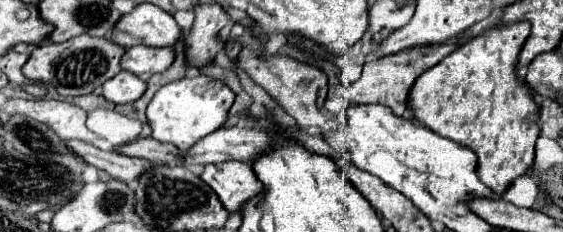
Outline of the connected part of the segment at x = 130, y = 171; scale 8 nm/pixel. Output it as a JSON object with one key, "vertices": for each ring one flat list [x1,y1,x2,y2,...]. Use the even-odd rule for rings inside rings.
{"vertices":[[66,141,66,145,80,155,86,163,104,169,108,175,112,175,114,179,120,179,124,183,134,183,138,181,140,173,146,173,146,169,150,169,150,165,156,165,152,161,146,159,136,159,136,157,128,157,128,155,120,155,114,151,102,151,96,149,90,143,84,141]]}

